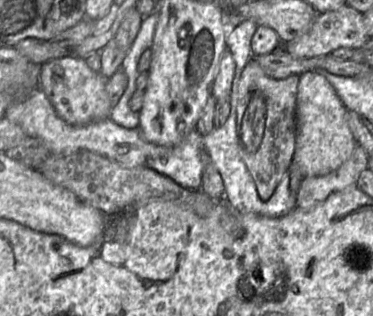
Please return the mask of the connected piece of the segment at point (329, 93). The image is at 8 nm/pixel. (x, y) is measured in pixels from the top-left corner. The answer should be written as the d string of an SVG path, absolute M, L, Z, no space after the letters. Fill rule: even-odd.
M308 71L300 75L296 98L296 142L291 165L297 167L303 178L326 175L346 162L357 142L355 141L346 121L346 111L340 98L327 79L316 73Z

